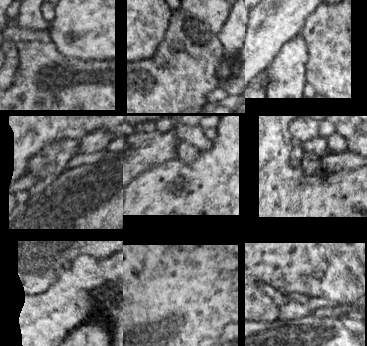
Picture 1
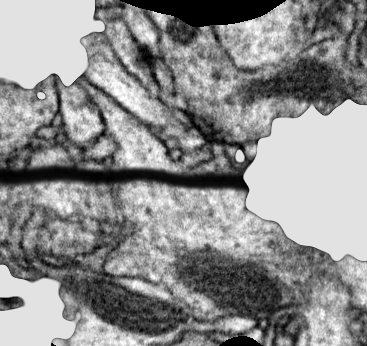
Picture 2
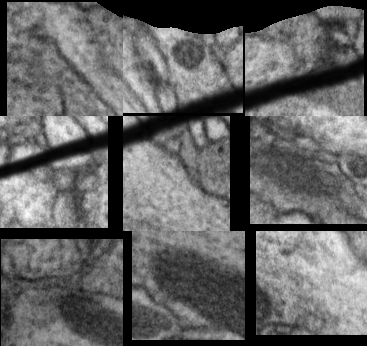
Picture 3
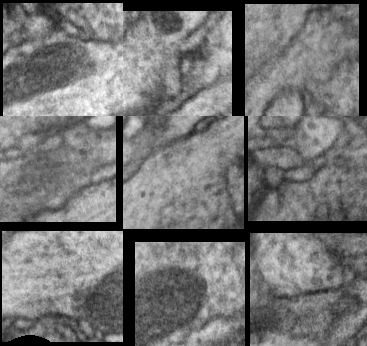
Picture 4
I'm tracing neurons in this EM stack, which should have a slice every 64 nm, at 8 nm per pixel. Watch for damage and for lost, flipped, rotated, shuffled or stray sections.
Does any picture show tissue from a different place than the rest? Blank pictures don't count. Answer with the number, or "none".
none

